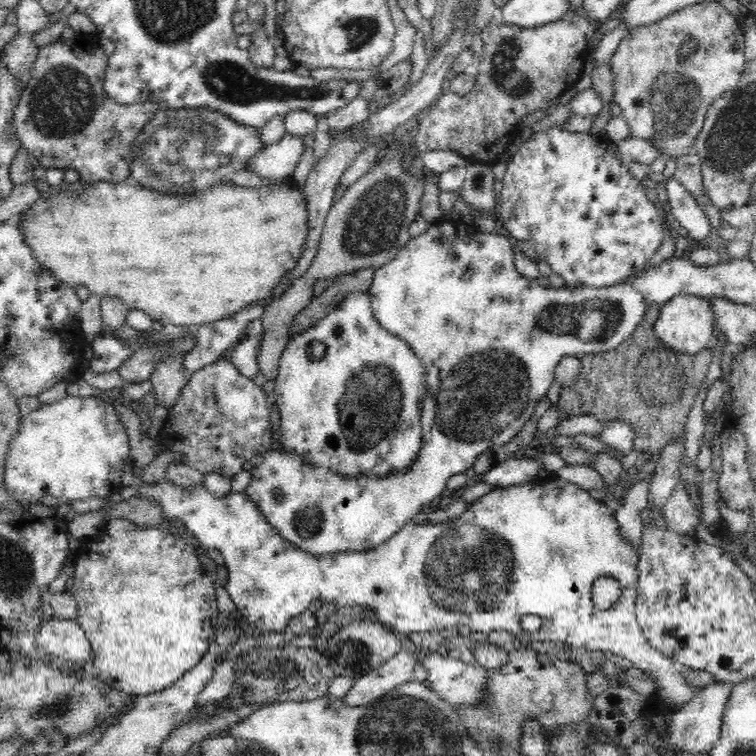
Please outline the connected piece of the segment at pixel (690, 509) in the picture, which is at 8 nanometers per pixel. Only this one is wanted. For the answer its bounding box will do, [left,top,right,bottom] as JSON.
[659,485,698,535]

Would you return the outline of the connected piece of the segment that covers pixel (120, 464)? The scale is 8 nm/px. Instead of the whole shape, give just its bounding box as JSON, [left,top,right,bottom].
[4,395,132,503]

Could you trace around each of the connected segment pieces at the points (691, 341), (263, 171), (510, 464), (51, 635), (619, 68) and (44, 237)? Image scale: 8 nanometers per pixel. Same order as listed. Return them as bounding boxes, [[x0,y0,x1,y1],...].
[[653,294,715,354],[253,132,303,180],[481,453,539,488],[39,619,93,669],[609,1,745,160],[12,180,307,329]]

